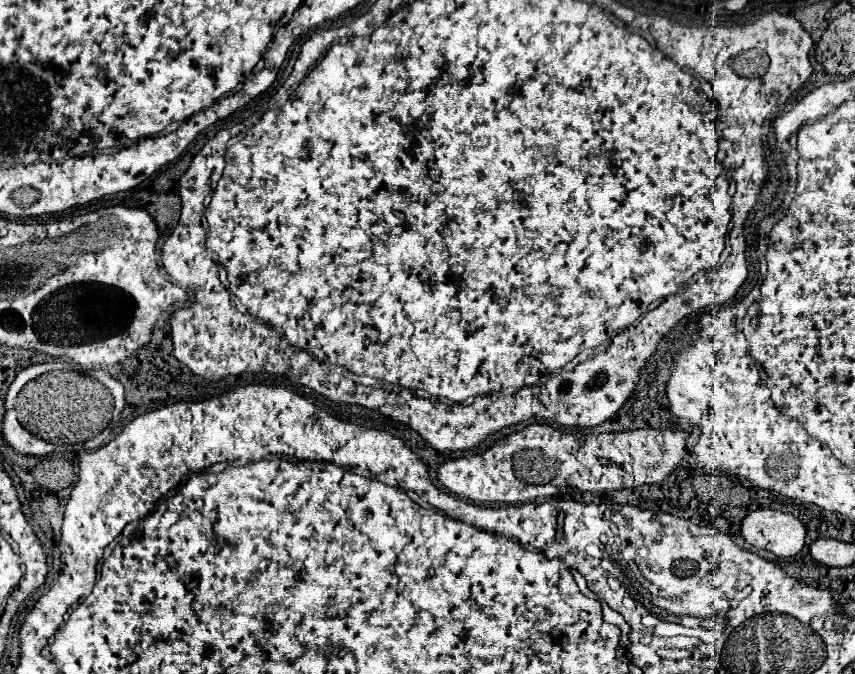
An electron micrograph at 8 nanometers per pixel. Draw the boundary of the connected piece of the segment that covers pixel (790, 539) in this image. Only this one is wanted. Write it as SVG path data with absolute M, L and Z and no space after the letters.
M768 508L750 512L742 520L740 534L748 544L768 550L778 558L798 554L806 540L806 528L796 516Z

